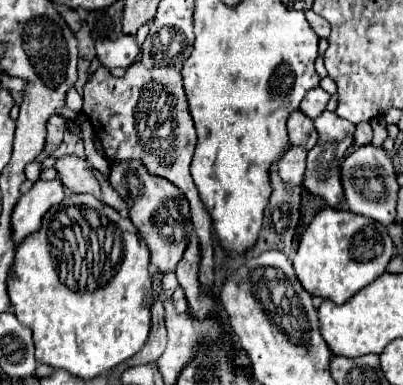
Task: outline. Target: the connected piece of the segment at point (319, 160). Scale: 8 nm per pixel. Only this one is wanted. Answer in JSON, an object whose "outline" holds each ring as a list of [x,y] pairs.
{"outline":[[[325,110],[319,118],[315,118],[315,128],[319,134],[319,142],[307,154],[307,170],[303,178],[303,188],[313,196],[321,196],[331,208],[339,208],[343,202],[343,184],[339,164],[347,156],[347,150],[353,146],[355,124],[339,118],[335,112]]]}

